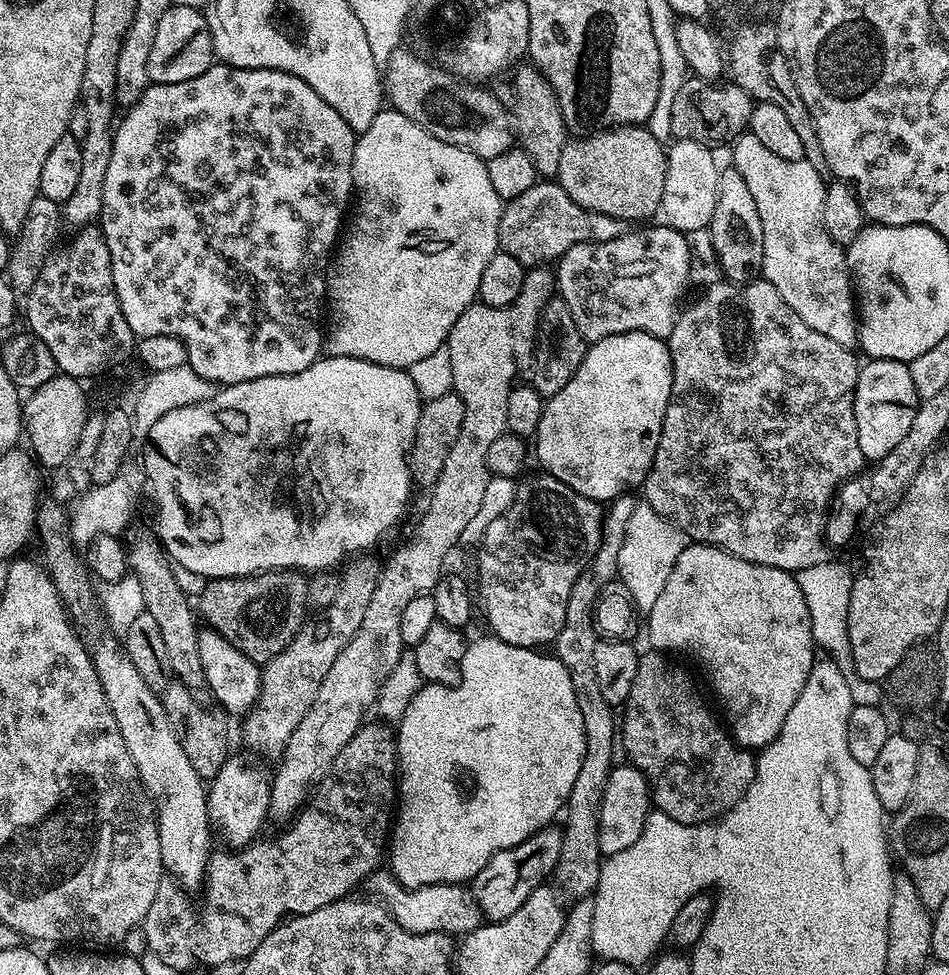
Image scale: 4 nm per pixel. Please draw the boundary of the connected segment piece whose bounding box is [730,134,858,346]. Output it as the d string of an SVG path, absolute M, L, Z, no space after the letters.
M751 134L736 137L732 148L731 167L742 174L754 203L758 205L758 218L762 218L762 246L764 247L763 279L774 285L778 294L818 334L826 334L834 342L852 346L858 340L858 304L854 299L854 285L848 270L848 257L841 245L835 244L822 226L822 202L824 201L825 177L810 162L778 158L771 150L766 150L758 138Z

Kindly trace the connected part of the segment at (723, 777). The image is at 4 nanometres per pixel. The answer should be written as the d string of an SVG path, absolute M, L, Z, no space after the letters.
M648 650L648 653L645 651L641 655L640 661L638 662L638 674L634 674L634 686L630 686L628 700L622 706L622 748L624 744L624 752L628 755L625 756L627 763L633 764L647 778L648 786L652 790L652 803L659 811L665 812L670 818L674 818L674 822L682 822L683 824L706 824L714 820L719 820L725 812L729 812L746 794L750 782L754 782L756 756L749 749L740 747L732 739L729 729L725 725L723 728L716 721L715 714L704 705L704 700L700 697L700 692L696 689L695 682L682 669L675 668L668 660L671 659L667 655L661 654L656 650Z

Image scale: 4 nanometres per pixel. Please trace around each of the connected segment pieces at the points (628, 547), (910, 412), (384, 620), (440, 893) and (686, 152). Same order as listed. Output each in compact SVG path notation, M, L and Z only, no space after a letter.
M647 502L637 503L633 517L626 526L626 542L622 542L622 550L618 553L618 580L626 586L636 611L646 614L658 602L658 594L662 594L662 586L666 586L666 578L670 578L670 570L674 570L674 562L678 562L678 554L688 547L690 541L678 526L674 526L666 518L654 511Z
M874 360L859 365L860 373L854 390L854 422L858 430L858 446L865 461L878 462L910 430L918 407L918 397L914 390L914 378L910 378L908 364L902 360Z
M532 266L524 273L522 294L518 294L510 306L491 308L477 302L454 322L446 345L453 370L453 389L464 403L462 430L458 430L458 438L454 438L454 446L450 446L450 454L446 454L446 466L442 466L442 474L438 474L430 489L432 497L424 517L417 522L404 546L382 564L362 626L354 630L354 638L346 642L342 654L338 654L334 666L330 666L326 678L322 678L314 703L306 710L302 722L294 726L294 734L290 734L286 742L284 755L275 765L272 776L268 815L273 821L291 821L304 807L310 793L330 770L334 758L338 758L342 746L346 746L365 723L367 716L364 715L373 711L388 675L401 667L400 655L406 652L400 629L402 613L411 600L435 588L445 571L444 559L451 554L452 547L460 544L466 522L470 522L470 518L478 514L478 506L482 506L482 494L486 494L486 482L490 479L486 453L491 444L508 431L506 398L517 383L520 364L527 365L531 361L540 315L557 292L555 271L548 266Z
M388 870L373 872L366 884L367 887L372 887L371 895L382 901L388 913L398 922L398 926L411 932L443 932L453 938L463 938L482 923L480 905L470 895L467 887L458 884L427 884L421 888L403 888Z
M676 140L673 148L667 149L666 186L662 190L660 212L664 216L663 223L679 232L693 234L709 227L714 214L714 206L718 198L718 178L721 165L712 157L713 149L706 144Z

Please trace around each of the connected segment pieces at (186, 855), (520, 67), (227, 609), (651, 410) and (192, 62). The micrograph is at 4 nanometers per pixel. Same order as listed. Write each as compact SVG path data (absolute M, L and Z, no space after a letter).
M107 635L90 644L92 665L102 682L106 702L118 722L118 730L122 730L126 750L130 750L130 758L134 758L140 783L154 801L160 863L164 865L165 873L177 882L203 881L208 871L208 857L214 850L205 781L196 773L194 766L190 766L190 758L186 758L164 713L163 699L152 692L146 682L142 682L142 674L134 670L134 662L130 662L121 641L115 635Z
M520 62L495 85L494 91L508 109L515 139L519 147L530 154L530 162L534 162L537 173L544 178L555 177L558 161L562 158L562 150L570 139L570 133L564 125L560 103L548 79L536 69L535 64Z
M277 568L255 576L212 578L205 584L200 592L199 619L251 660L273 660L305 623L309 577L303 571Z
M627 332L626 334L614 334L610 338L602 338L595 341L585 351L582 362L578 366L578 370L574 374L574 378L570 378L570 382L566 382L566 386L562 386L562 390L558 390L558 394L547 397L544 409L542 410L542 418L538 422L538 430L534 437L534 456L540 459L540 464L547 475L558 478L562 482L566 482L566 486L570 486L578 494L582 494L586 498L597 502L611 502L618 496L631 493L633 490L639 489L644 483L644 479L648 476L648 471L652 469L654 462L654 454L658 450L658 442L662 434L662 422L666 414L666 406L670 402L670 390L672 389L672 359L670 358L670 350L667 343L661 337L651 336L645 332Z
M173 3L158 21L158 30L154 30L154 42L150 45L150 56L146 62L149 81L154 84L190 82L190 78L206 74L213 63L212 35L208 29L207 15L200 8Z

